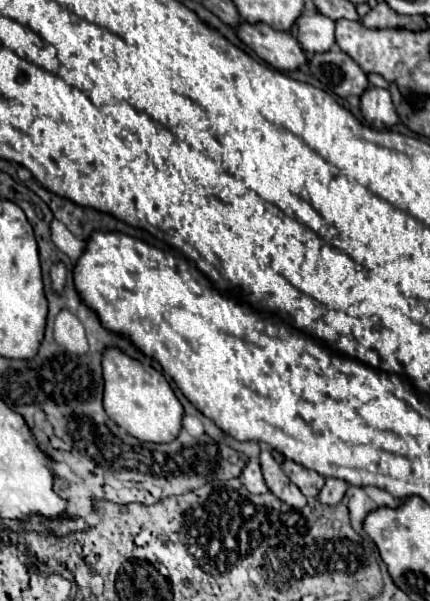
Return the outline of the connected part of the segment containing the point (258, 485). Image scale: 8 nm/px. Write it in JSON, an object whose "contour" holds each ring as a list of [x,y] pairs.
{"contour":[[[250,459],[250,461],[246,463],[240,479],[242,479],[244,487],[246,487],[250,493],[260,495],[260,493],[266,493],[266,491],[268,491],[266,483],[264,483],[264,477],[262,477],[262,473],[260,473],[260,463],[258,463],[258,459]]]}

